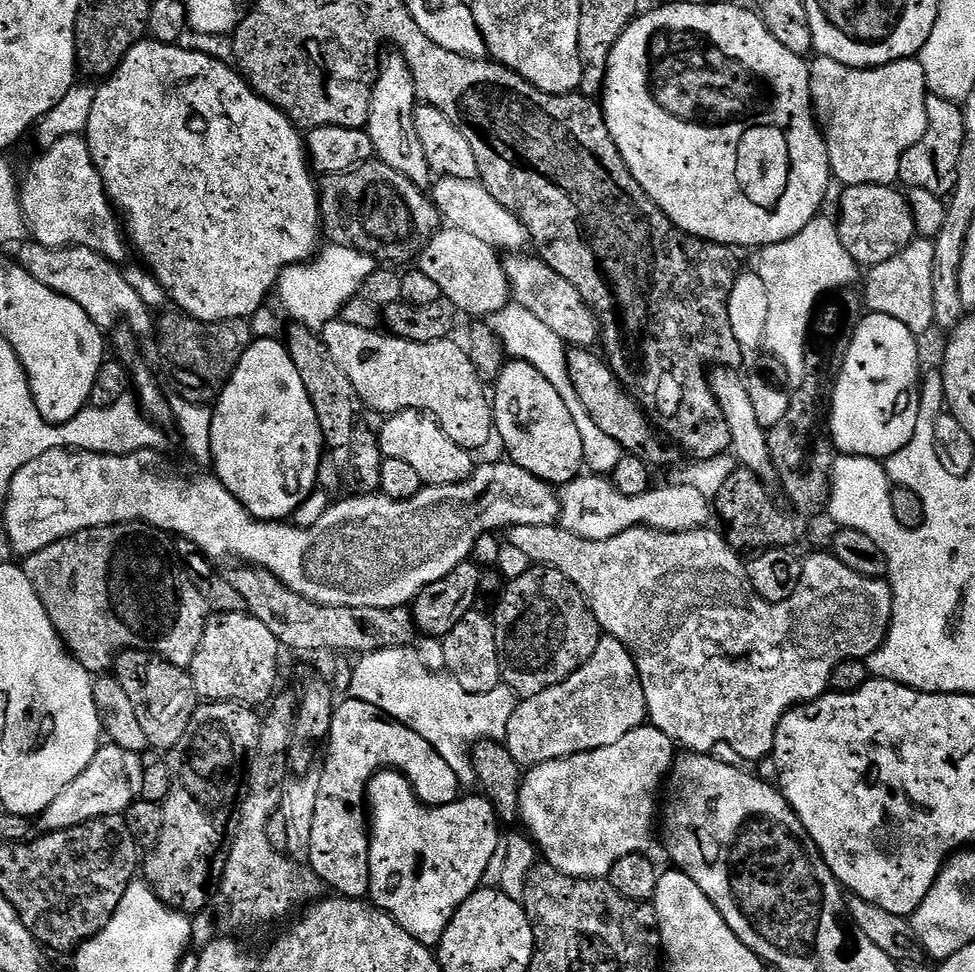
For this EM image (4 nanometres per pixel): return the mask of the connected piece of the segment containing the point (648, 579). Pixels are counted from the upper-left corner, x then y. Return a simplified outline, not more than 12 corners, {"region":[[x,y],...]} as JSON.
{"region":[[509,528],[630,649],[651,727],[771,757],[867,661],[892,585],[824,550],[786,602],[721,533]]}

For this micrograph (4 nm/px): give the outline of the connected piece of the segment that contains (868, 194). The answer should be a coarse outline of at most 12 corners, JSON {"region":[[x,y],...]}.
{"region":[[890,184],[843,189],[846,254],[872,269],[917,239],[907,195]]}

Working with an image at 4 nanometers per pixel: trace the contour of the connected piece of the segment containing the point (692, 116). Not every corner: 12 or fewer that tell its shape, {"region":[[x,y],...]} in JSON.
{"region":[[661,3],[606,126],[675,228],[763,250],[834,180],[805,57]]}

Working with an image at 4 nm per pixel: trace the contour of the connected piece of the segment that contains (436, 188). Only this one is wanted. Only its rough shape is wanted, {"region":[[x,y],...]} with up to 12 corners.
{"region":[[441,176],[430,195],[451,227],[520,254],[523,222],[476,180]]}

